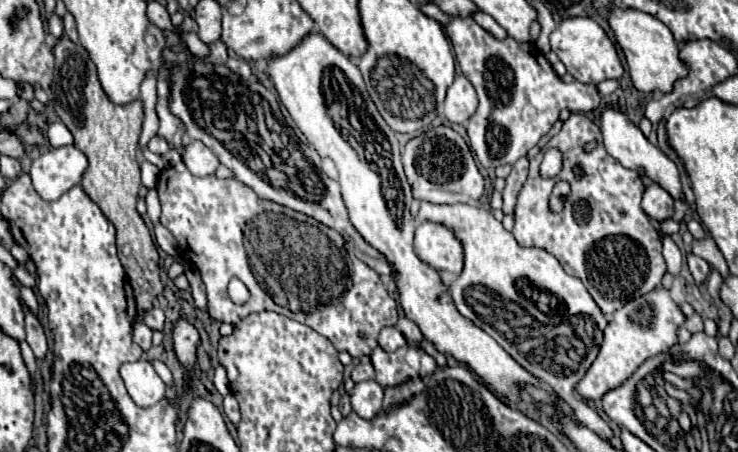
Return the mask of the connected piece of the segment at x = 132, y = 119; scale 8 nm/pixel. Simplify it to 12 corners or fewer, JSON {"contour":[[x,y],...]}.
{"contour":[[55,44],[53,108],[85,152],[83,190],[117,228],[139,310],[163,292],[137,214],[143,100],[113,104],[95,64]]}

